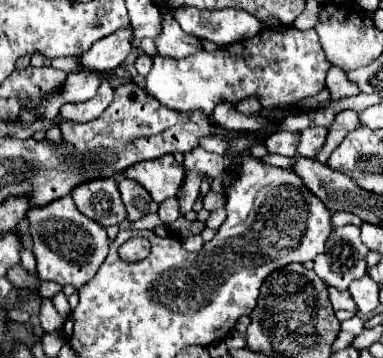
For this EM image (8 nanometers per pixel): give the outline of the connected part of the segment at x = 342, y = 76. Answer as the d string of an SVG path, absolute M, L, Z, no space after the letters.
M330 67L326 75L326 87L332 93L332 99L342 99L342 97L355 96L360 93L356 83L348 81L347 74L338 67Z

